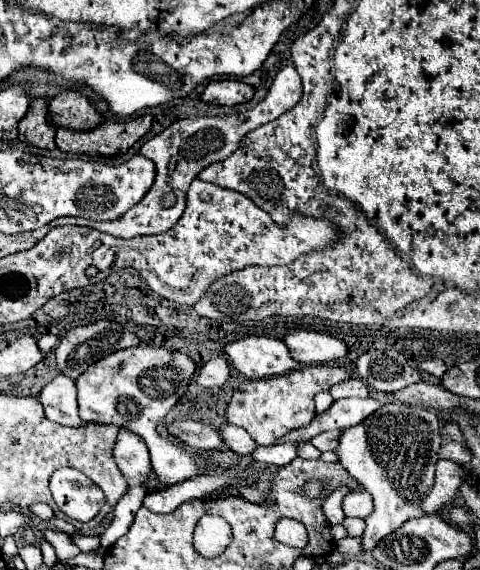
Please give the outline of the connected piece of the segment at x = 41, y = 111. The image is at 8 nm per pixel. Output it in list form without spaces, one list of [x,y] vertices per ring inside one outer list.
[[[32,100],[30,108],[26,112],[26,116],[18,122],[18,140],[20,142],[28,142],[36,148],[46,148],[46,150],[54,150],[56,142],[56,128],[50,126],[48,118],[48,102],[46,100]]]

